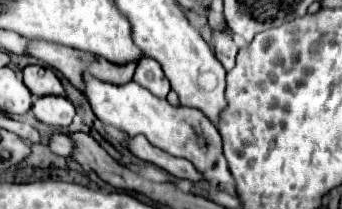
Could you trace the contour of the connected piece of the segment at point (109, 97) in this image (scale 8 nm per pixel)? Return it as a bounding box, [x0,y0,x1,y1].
[83,75,221,173]

